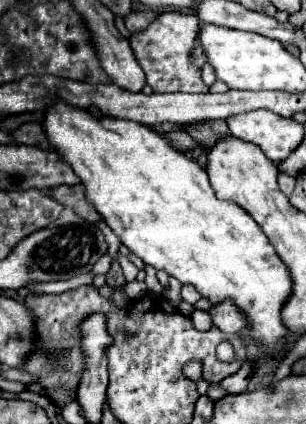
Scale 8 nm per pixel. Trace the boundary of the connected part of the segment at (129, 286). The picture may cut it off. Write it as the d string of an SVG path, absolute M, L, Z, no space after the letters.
M137 280L128 282L123 287L122 291L131 299L139 298L147 291L146 284Z

